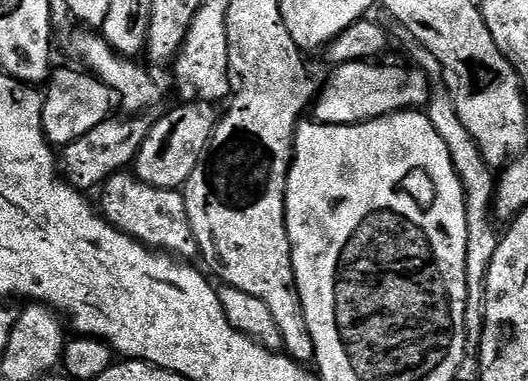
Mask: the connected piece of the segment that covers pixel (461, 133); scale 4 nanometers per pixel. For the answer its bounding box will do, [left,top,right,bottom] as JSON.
[428,93,500,336]

